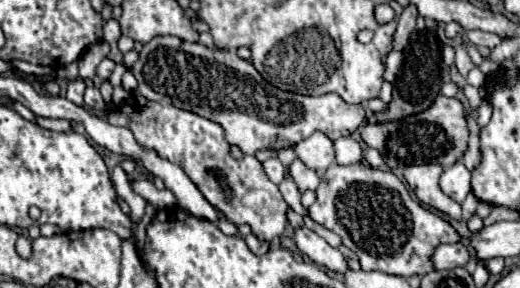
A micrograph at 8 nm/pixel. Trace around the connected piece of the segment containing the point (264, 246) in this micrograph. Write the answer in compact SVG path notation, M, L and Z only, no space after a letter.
M249 234L249 236L245 236L245 242L247 242L249 250L251 250L253 254L257 254L257 256L263 256L263 254L267 254L267 250L271 248L271 246L269 246L269 242L263 242L263 240L259 240L255 234Z

